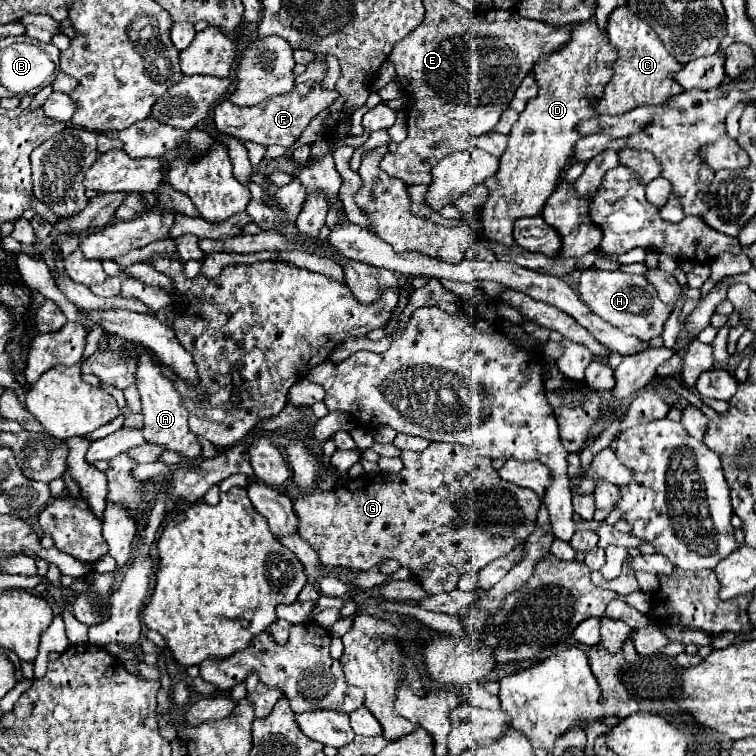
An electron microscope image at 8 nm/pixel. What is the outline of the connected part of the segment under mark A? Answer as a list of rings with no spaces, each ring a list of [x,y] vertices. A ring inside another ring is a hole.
[[[142,352],[138,358],[136,368],[136,386],[142,398],[142,414],[144,414],[144,438],[152,444],[162,444],[168,450],[180,452],[184,458],[198,458],[200,456],[200,444],[196,436],[188,428],[188,410],[182,406],[182,396],[178,390],[174,390],[174,384],[170,378],[162,374],[160,364],[154,360],[150,352]]]

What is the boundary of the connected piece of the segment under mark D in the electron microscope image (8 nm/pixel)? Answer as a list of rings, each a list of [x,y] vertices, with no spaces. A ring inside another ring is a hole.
[[[592,18],[574,28],[574,34],[566,46],[562,46],[558,52],[552,52],[540,58],[540,62],[534,66],[534,74],[540,86],[538,96],[532,98],[526,110],[520,114],[520,120],[514,124],[514,130],[508,134],[508,148],[500,158],[498,172],[492,178],[488,178],[484,184],[488,188],[488,198],[486,198],[486,204],[482,206],[482,238],[484,240],[504,244],[504,246],[514,246],[516,242],[512,236],[512,228],[514,228],[516,218],[542,214],[546,198],[554,192],[562,170],[572,160],[574,144],[580,140],[580,134],[576,130],[578,122],[584,118],[594,118],[596,114],[596,104],[604,92],[604,86],[614,74],[608,68],[608,64],[614,60],[616,60],[616,52],[610,46],[608,36],[598,30],[596,20]]]

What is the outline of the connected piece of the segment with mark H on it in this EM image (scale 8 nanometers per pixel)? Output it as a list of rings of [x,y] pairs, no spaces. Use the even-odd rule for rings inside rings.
[[[584,270],[580,276],[580,298],[588,304],[588,308],[598,314],[602,320],[608,324],[620,328],[624,334],[650,340],[654,336],[662,334],[664,322],[668,320],[672,306],[664,304],[658,298],[656,288],[646,280],[646,276],[636,276],[636,274],[624,274],[620,270]]]

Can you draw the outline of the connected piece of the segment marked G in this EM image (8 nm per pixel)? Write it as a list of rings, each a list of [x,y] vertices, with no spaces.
[[[430,442],[430,446],[422,452],[412,452],[412,450],[400,450],[400,460],[404,462],[404,468],[396,474],[388,474],[384,476],[382,472],[378,474],[362,474],[360,478],[352,478],[332,490],[326,492],[308,492],[302,494],[294,500],[294,510],[300,518],[300,526],[298,526],[298,534],[300,538],[304,538],[320,556],[320,562],[324,566],[348,566],[348,568],[358,568],[362,572],[370,570],[374,564],[378,564],[384,558],[394,558],[398,560],[404,568],[410,568],[412,574],[418,576],[420,584],[424,586],[426,592],[430,594],[440,594],[440,592],[450,592],[456,588],[458,580],[466,574],[466,572],[480,572],[484,566],[488,566],[490,562],[494,562],[500,556],[510,554],[518,544],[522,544],[534,530],[536,524],[536,514],[538,514],[538,506],[540,506],[540,496],[534,494],[534,490],[526,490],[522,486],[514,486],[510,482],[502,482],[502,478],[498,478],[498,472],[492,468],[492,460],[490,458],[482,458],[476,452],[466,450],[464,446],[458,444],[444,444],[444,442]]]

